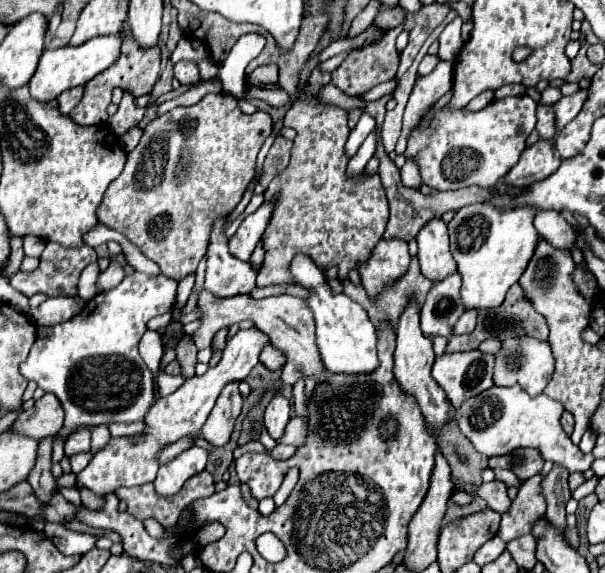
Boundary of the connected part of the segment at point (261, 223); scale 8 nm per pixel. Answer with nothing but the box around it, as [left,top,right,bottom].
[228,197,276,261]

